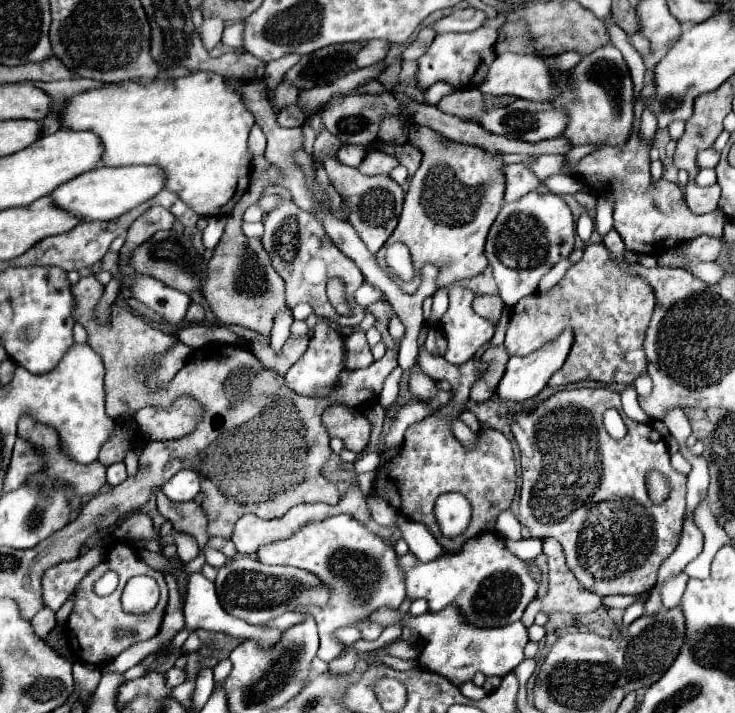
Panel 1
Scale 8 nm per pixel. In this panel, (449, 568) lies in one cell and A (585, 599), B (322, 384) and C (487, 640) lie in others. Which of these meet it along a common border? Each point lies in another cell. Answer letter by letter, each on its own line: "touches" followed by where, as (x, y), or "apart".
A: touches (527, 606)
B: apart
C: touches (469, 621)

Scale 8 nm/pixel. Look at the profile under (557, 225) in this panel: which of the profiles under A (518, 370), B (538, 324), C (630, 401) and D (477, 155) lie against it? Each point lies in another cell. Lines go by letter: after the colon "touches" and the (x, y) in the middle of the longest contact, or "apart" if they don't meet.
A: apart
B: touches (522, 298)
C: apart
D: touches (488, 232)

